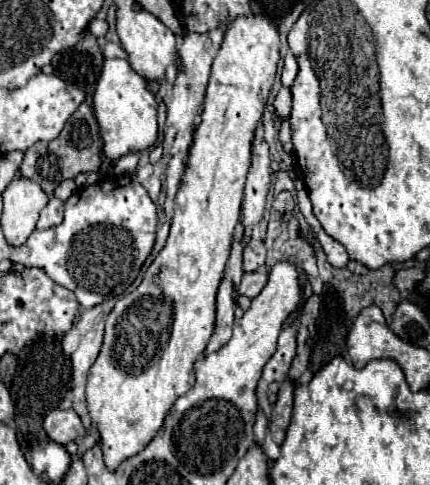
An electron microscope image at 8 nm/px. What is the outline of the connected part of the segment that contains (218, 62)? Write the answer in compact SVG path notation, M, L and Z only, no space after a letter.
M238 17L226 29L222 47L212 63L200 125L184 161L168 241L144 273L142 283L130 295L122 297L106 319L104 345L96 363L90 367L86 399L92 425L100 431L108 469L116 469L124 459L140 453L162 427L172 403L194 385L194 363L214 333L216 291L224 277L234 229L240 221L244 183L252 159L252 139L276 79L278 47L278 31L268 17Z

